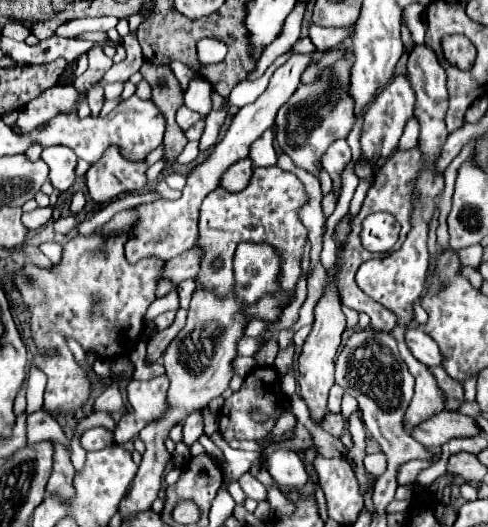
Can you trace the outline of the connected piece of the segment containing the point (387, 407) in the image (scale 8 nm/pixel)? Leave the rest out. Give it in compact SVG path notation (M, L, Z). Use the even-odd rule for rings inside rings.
M361 329L353 331L345 345L341 347L335 361L335 383L353 395L359 401L361 419L373 439L381 445L381 451L387 455L387 471L377 479L373 489L373 501L393 501L397 489L397 469L401 463L411 459L427 460L433 454L427 451L413 437L403 433L403 413L413 397L413 375L407 371L405 361L401 361L397 343L393 337L373 337L379 331Z

